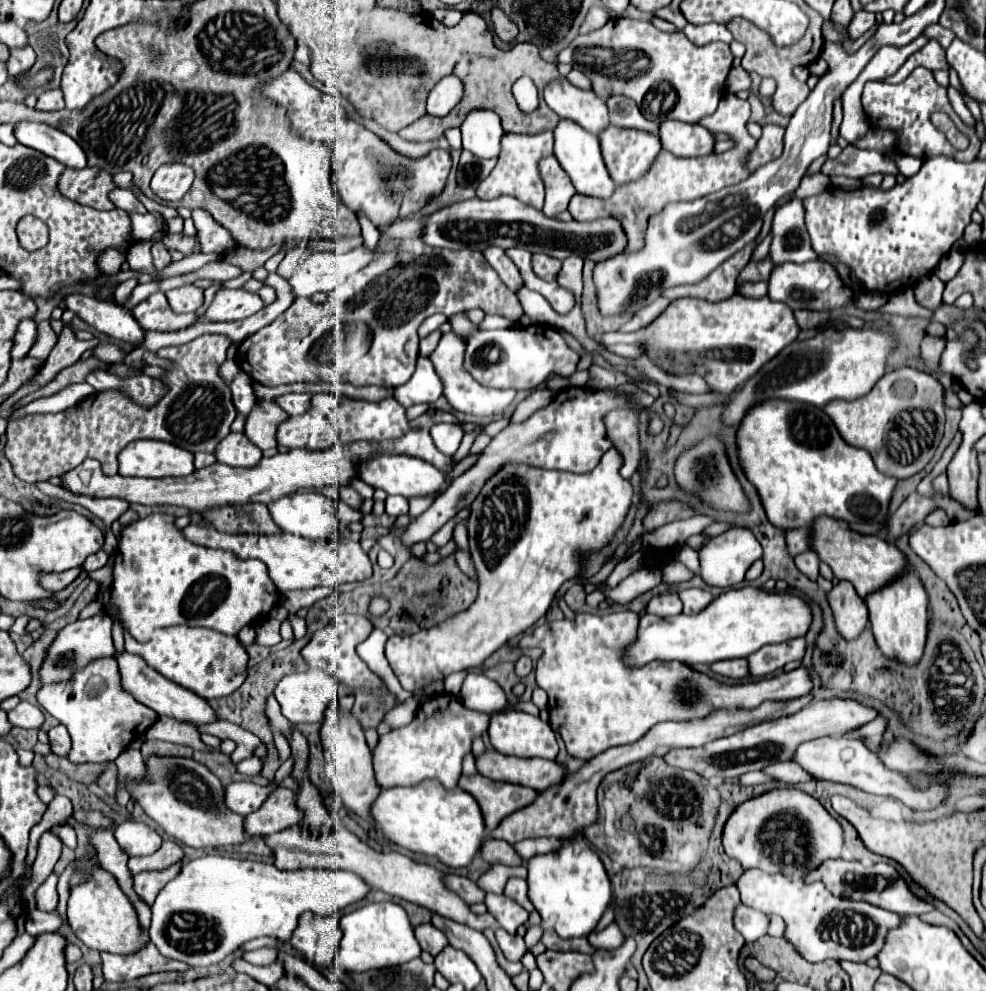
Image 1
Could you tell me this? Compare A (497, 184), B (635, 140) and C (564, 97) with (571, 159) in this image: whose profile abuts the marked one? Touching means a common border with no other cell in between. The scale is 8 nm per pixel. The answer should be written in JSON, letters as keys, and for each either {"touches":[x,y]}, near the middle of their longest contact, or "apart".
{"A":{"touches":[553,142]},"B":{"touches":[605,162]},"C":{"touches":[580,125]}}

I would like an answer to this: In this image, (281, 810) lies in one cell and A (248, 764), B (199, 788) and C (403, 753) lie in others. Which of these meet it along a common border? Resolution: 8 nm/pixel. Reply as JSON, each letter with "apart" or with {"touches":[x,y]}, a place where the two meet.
{"A":"apart","B":{"touches":[245,827]},"C":"apart"}

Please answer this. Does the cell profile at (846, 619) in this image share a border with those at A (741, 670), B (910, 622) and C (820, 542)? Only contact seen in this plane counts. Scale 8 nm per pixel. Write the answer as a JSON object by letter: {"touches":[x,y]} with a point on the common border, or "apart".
{"A":"apart","B":{"touches":[867,611]},"C":{"touches":[853,586]}}

